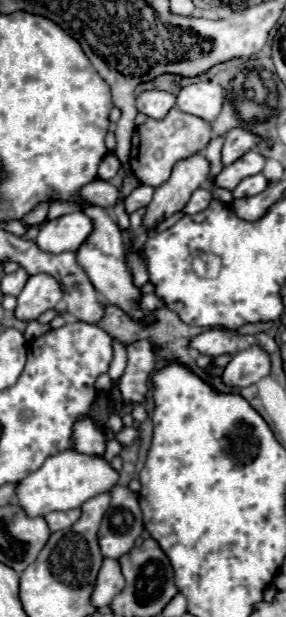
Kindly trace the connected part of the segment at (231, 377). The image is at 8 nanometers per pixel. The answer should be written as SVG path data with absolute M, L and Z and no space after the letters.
M248 347L238 351L224 367L222 383L230 387L248 387L258 383L270 373L270 357L260 347Z

